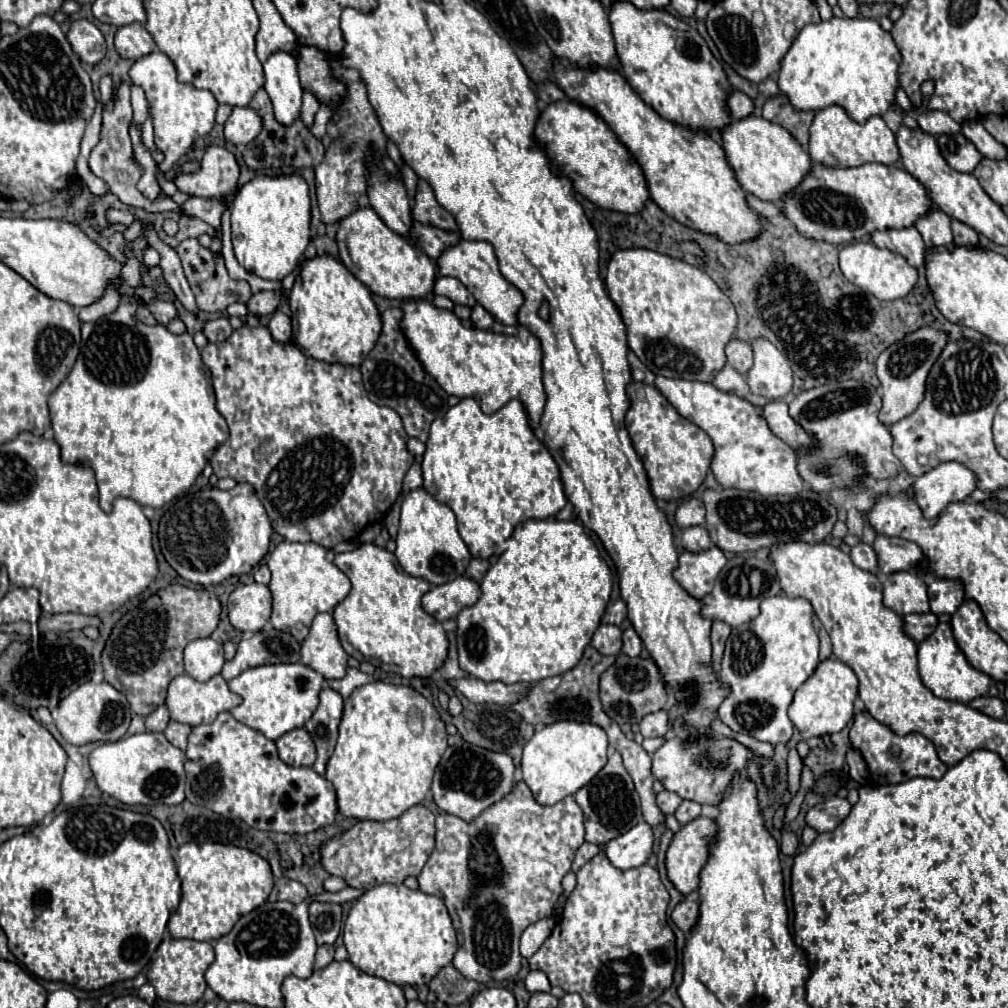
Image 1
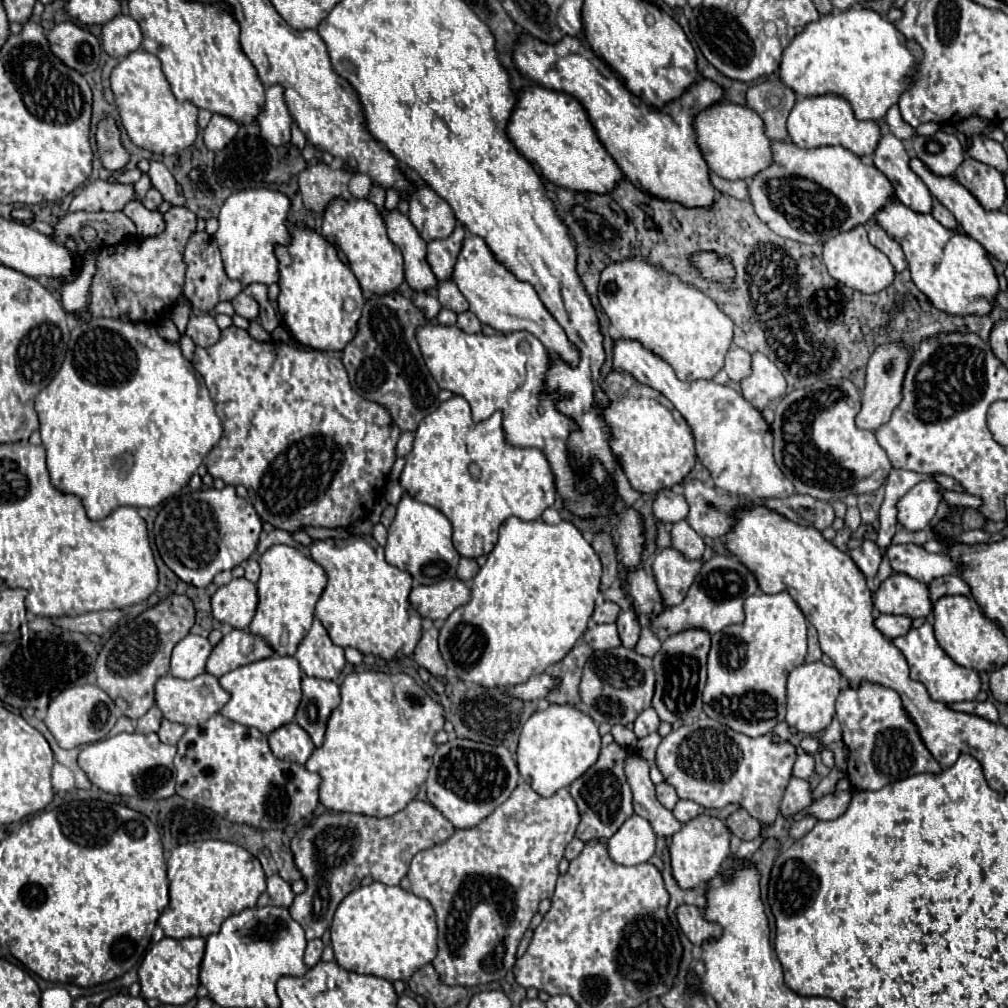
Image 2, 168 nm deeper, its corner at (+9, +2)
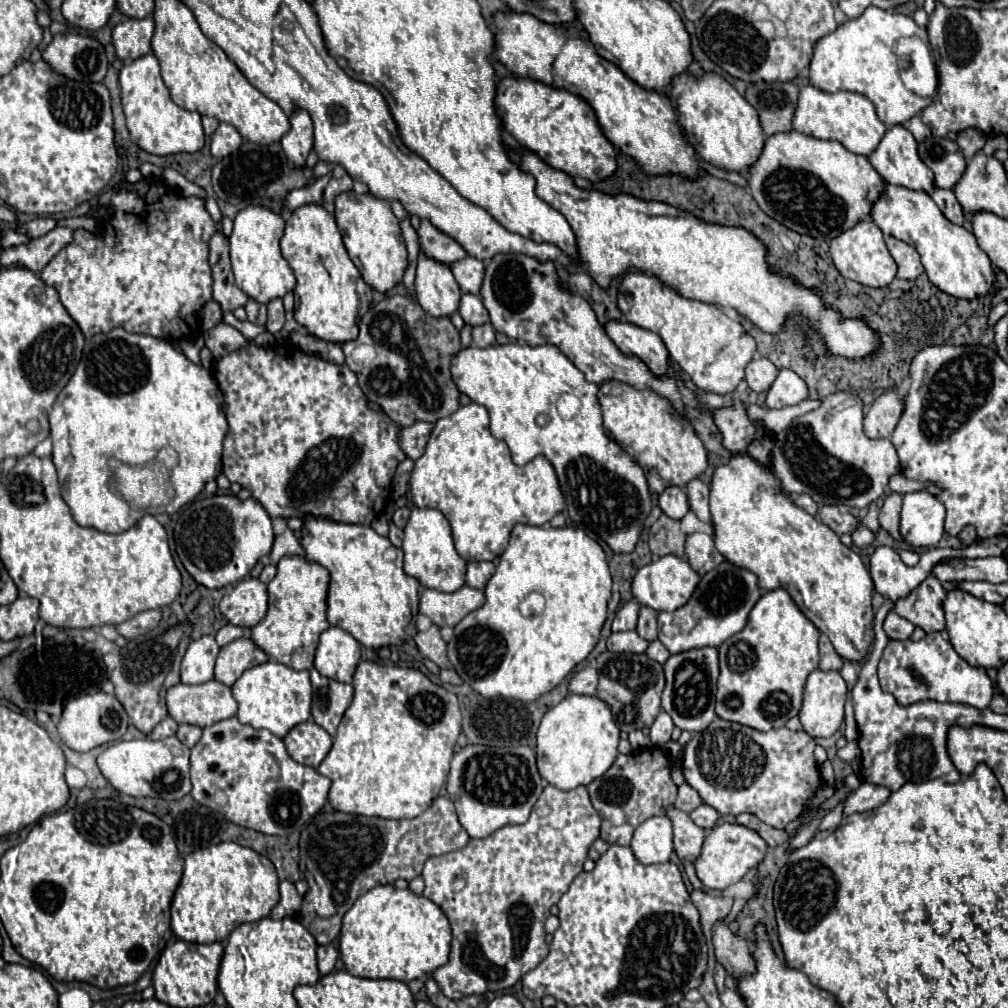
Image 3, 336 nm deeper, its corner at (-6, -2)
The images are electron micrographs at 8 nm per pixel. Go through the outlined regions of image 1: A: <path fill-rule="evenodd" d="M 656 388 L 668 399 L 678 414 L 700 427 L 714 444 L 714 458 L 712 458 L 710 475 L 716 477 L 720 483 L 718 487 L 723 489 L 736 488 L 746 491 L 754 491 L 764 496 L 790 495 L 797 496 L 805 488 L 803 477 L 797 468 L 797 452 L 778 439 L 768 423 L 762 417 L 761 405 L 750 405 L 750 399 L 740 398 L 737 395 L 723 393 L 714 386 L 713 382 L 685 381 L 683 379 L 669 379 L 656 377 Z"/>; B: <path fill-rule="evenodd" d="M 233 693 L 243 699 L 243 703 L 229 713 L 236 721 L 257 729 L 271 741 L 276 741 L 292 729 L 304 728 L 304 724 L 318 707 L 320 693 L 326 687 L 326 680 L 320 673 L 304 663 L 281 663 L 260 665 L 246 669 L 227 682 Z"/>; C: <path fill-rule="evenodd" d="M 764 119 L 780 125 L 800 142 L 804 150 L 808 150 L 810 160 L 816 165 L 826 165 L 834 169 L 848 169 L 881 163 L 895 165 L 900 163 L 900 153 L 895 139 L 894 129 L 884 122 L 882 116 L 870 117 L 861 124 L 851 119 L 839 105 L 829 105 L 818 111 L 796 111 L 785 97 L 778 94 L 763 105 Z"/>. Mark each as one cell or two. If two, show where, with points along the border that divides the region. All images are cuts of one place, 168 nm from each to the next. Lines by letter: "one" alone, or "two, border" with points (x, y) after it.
A: one
B: one
C: two, border (815, 112), (809, 126), (808, 149)

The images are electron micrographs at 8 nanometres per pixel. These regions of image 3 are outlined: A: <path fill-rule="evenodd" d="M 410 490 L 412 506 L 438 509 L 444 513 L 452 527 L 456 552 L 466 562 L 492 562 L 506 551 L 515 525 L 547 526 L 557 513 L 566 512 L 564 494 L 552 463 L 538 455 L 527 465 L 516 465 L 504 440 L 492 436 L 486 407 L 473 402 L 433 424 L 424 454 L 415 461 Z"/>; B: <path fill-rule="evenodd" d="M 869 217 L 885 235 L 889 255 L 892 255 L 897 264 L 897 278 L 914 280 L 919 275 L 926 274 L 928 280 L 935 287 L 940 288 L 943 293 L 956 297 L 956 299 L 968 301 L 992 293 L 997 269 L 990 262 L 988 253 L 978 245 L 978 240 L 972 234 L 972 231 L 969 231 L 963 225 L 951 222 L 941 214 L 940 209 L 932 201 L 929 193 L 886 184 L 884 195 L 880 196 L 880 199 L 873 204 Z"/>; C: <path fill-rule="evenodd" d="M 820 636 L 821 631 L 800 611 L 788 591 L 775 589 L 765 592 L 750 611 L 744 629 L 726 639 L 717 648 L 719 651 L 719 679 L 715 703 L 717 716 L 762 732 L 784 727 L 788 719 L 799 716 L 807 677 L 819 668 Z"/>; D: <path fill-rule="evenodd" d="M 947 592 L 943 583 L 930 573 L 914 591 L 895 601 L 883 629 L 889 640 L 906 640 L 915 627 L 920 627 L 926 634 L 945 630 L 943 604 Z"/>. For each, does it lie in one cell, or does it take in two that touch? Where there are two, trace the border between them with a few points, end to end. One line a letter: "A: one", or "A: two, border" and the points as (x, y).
A: one
B: two, border (885, 236), (890, 235), (909, 244), (918, 253), (925, 273)
C: one
D: two, border (892, 610), (904, 617), (915, 626)

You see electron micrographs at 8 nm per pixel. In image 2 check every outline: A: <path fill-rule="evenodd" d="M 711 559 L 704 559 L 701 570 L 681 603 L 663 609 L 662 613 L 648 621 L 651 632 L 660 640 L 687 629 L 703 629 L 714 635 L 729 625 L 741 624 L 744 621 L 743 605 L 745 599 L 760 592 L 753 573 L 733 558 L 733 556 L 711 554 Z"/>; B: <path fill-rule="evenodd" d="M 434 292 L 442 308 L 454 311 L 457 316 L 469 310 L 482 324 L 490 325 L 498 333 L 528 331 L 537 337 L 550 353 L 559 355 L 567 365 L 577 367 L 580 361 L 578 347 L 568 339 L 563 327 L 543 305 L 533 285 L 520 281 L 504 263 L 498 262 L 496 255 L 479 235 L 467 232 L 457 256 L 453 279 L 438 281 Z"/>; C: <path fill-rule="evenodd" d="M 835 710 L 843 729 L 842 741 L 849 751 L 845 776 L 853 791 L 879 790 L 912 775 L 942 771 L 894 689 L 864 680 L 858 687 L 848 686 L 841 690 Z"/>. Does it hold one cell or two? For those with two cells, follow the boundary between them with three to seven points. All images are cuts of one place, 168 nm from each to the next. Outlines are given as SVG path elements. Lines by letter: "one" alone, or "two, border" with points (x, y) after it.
A: one
B: two, border (452, 279), (468, 302), (469, 309)
C: one

